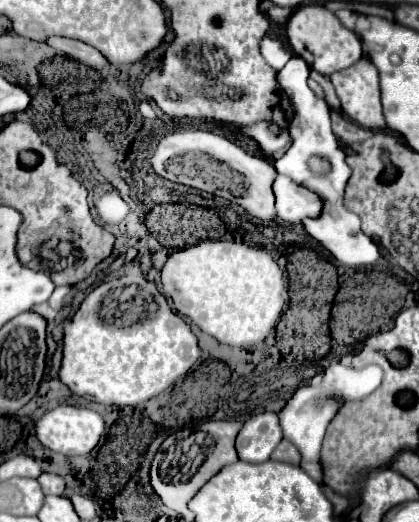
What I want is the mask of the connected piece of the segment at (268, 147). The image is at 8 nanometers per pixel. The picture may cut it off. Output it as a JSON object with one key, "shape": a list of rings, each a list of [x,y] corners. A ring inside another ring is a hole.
{"shape":[[[256,123],[252,127],[242,127],[240,131],[244,135],[248,135],[248,137],[256,139],[258,145],[260,145],[260,149],[262,149],[262,153],[268,159],[272,157],[272,153],[280,151],[286,145],[288,137],[290,137],[288,131],[282,131],[282,129],[278,129],[276,125],[270,125],[270,123]]]}

